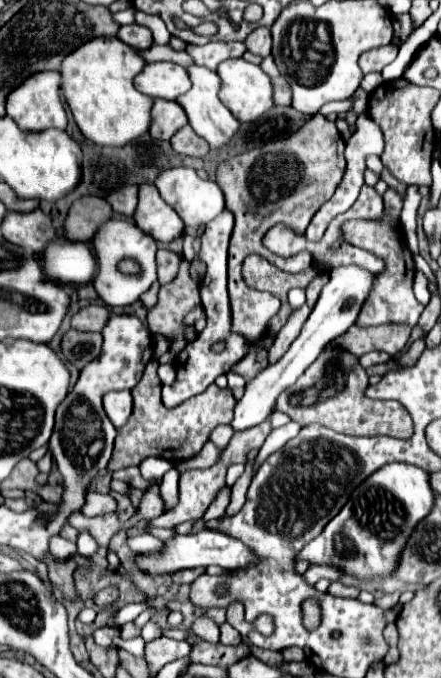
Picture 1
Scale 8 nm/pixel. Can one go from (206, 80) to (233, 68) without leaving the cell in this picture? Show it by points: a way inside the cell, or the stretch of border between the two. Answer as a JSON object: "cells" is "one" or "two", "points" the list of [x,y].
{"cells":"two","points":[[216,72],[220,78],[219,98],[241,124]]}

